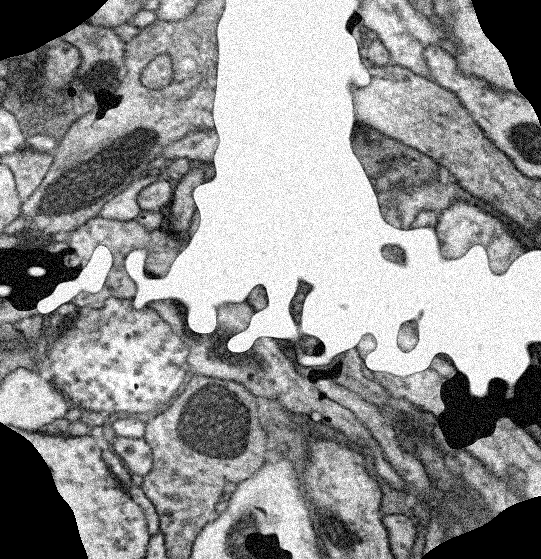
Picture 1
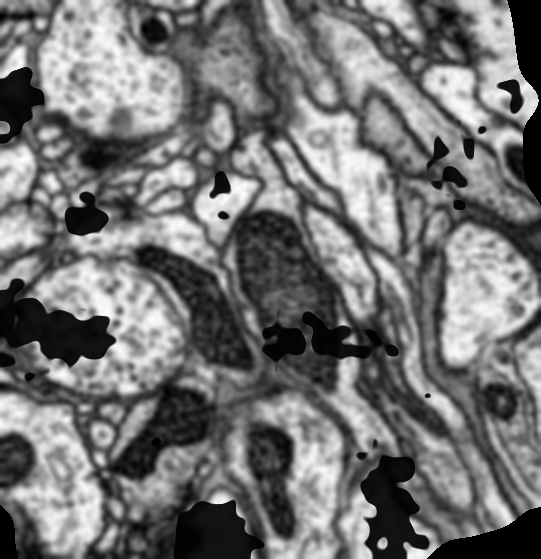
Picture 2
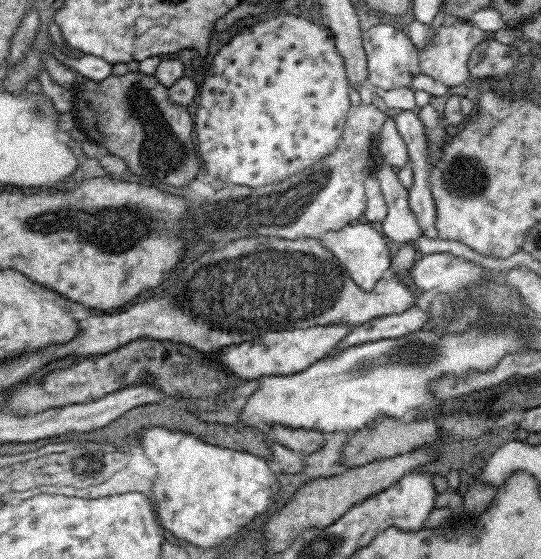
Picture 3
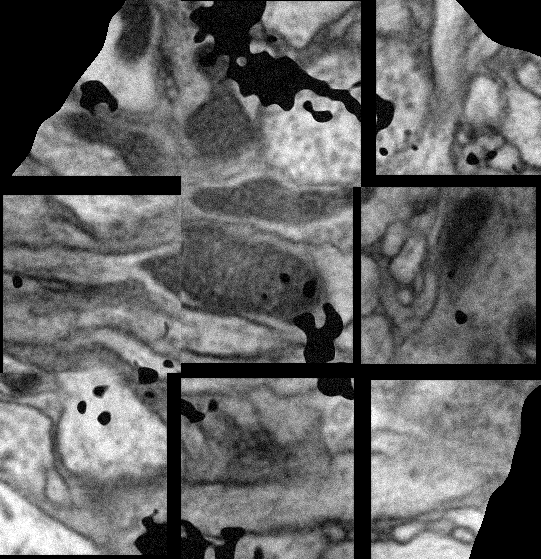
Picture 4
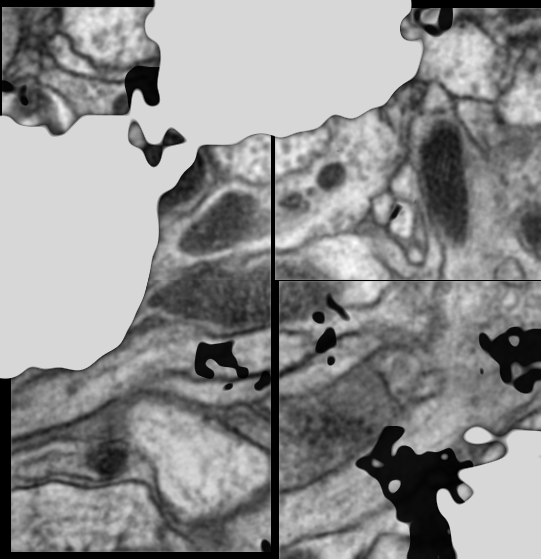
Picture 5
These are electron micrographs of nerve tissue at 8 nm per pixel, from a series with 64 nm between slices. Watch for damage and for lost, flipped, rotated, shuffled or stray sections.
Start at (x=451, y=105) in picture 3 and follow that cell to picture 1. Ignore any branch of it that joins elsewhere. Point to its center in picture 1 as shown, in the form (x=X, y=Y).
(x=28, y=166)

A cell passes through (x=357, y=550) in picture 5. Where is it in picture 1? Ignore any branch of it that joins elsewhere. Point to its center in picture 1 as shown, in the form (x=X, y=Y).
(x=534, y=135)

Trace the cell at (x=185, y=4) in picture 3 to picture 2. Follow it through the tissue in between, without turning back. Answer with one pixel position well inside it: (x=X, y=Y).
(x=11, y=466)

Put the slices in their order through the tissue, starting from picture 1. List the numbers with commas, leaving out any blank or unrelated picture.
1, 5, 4, 2, 3

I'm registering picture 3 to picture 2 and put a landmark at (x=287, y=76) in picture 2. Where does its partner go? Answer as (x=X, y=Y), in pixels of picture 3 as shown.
(x=461, y=353)

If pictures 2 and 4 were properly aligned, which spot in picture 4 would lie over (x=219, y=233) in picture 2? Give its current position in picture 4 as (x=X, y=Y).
(x=331, y=259)

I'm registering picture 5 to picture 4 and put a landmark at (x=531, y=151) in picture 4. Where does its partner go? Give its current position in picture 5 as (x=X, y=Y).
(x=455, y=83)

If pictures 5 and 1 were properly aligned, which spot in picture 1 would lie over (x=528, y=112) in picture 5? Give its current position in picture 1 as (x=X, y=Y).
(x=3, y=128)

